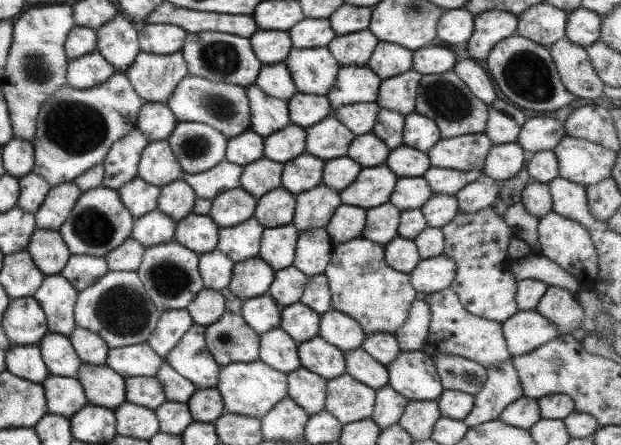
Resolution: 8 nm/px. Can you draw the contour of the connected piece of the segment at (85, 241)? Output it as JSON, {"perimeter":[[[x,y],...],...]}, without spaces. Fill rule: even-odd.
{"perimeter":[[[100,185],[81,192],[58,232],[70,254],[102,257],[130,237],[133,222],[133,216],[122,205],[116,189]]]}

